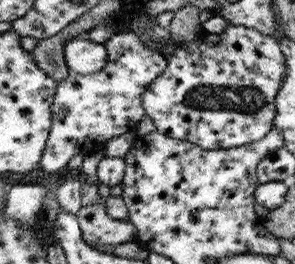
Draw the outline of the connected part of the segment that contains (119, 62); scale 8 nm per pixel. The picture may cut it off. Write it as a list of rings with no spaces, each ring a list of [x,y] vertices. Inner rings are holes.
[[[134,33],[112,35],[105,46],[109,52],[106,67],[92,75],[69,71],[58,83],[57,98],[53,100],[52,130],[39,164],[46,172],[64,168],[76,154],[106,148],[110,140],[126,136],[126,132],[134,131],[146,120],[146,91],[169,67],[169,60]]]

